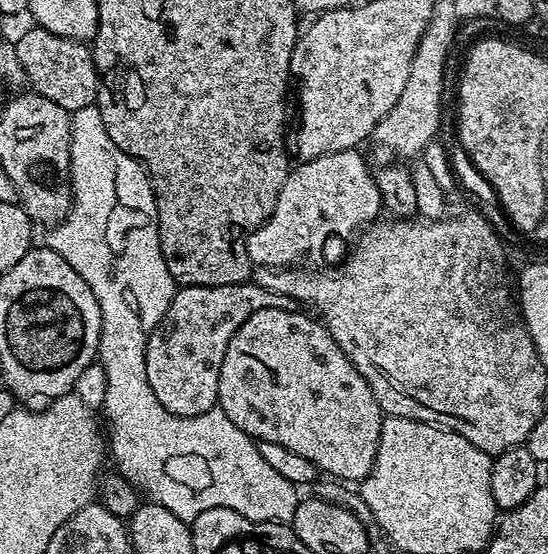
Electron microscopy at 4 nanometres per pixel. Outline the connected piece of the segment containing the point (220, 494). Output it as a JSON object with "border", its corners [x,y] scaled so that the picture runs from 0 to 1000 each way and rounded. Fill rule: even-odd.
{"border":[[[177,190],[137,200],[128,211],[128,348],[131,354],[128,383],[122,384],[120,394],[111,403],[93,415],[99,419],[93,421],[91,431],[88,431],[88,442],[102,457],[109,457],[109,464],[117,464],[117,471],[124,471],[124,478],[131,478],[131,486],[139,486],[139,493],[146,493],[146,500],[153,500],[153,507],[161,507],[161,514],[182,551],[186,592],[182,594],[182,616],[179,617],[175,648],[186,659],[195,682],[195,702],[192,704],[190,724],[182,742],[190,751],[192,776],[197,780],[197,814],[199,819],[201,814],[208,819],[208,829],[215,834],[217,845],[214,843],[214,848],[228,863],[235,865],[272,906],[299,912],[299,919],[321,926],[321,933],[341,940],[365,933],[365,926],[372,926],[372,919],[394,919],[396,915],[423,919],[469,944],[522,944],[535,939],[547,906],[546,881],[520,866],[518,861],[496,847],[496,841],[489,839],[487,832],[482,832],[482,825],[476,823],[471,800],[465,794],[447,785],[438,774],[431,774],[431,767],[423,767],[423,760],[416,760],[416,753],[403,738],[392,738],[358,753],[328,753],[327,749],[307,745],[307,738],[299,738],[299,731],[292,731],[292,724],[285,724],[285,709],[277,709],[277,695],[270,695],[270,681],[266,679],[266,617],[270,608],[281,599],[285,585],[299,572],[299,565],[318,534],[321,513],[314,493],[307,493],[307,478],[299,471],[299,457],[292,449],[288,379],[285,377],[281,338],[274,330],[274,319],[266,314],[266,303],[252,289],[243,287],[234,276],[226,276],[226,269],[219,269],[219,262],[212,262],[212,255],[204,255],[204,247],[197,247],[197,233],[190,233],[190,211],[182,211],[182,197]]]}

